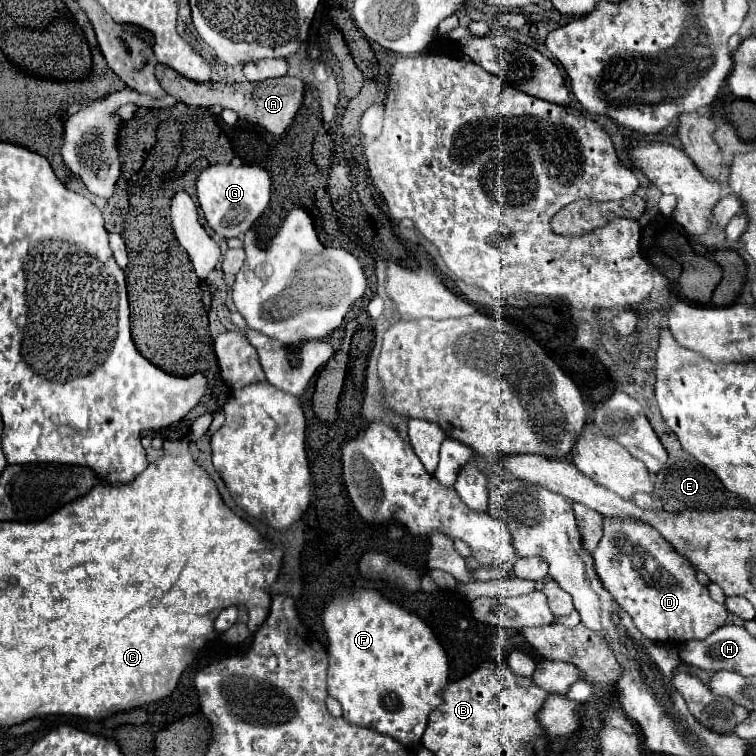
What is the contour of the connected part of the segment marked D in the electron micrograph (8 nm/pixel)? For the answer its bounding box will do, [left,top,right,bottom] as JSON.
[593,518,727,640]

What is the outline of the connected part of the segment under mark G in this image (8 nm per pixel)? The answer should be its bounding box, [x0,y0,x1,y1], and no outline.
[197,164,271,238]

